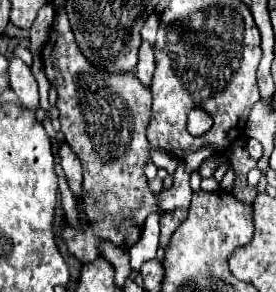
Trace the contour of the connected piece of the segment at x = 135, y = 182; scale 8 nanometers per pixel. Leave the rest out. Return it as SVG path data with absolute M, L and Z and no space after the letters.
M57 19L51 29L49 45L43 49L43 69L51 85L59 93L59 121L65 141L83 163L83 205L79 209L79 229L65 227L63 239L69 253L79 261L91 263L99 257L97 239L109 239L117 247L131 247L139 241L145 219L157 211L173 211L177 207L189 207L193 196L191 172L213 155L213 145L188 154L179 164L173 176L173 185L155 197L147 185L143 167L151 159L151 145L145 137L145 129L151 117L151 93L133 73L109 75L97 81L93 65L83 57L77 47L75 35L67 19Z

